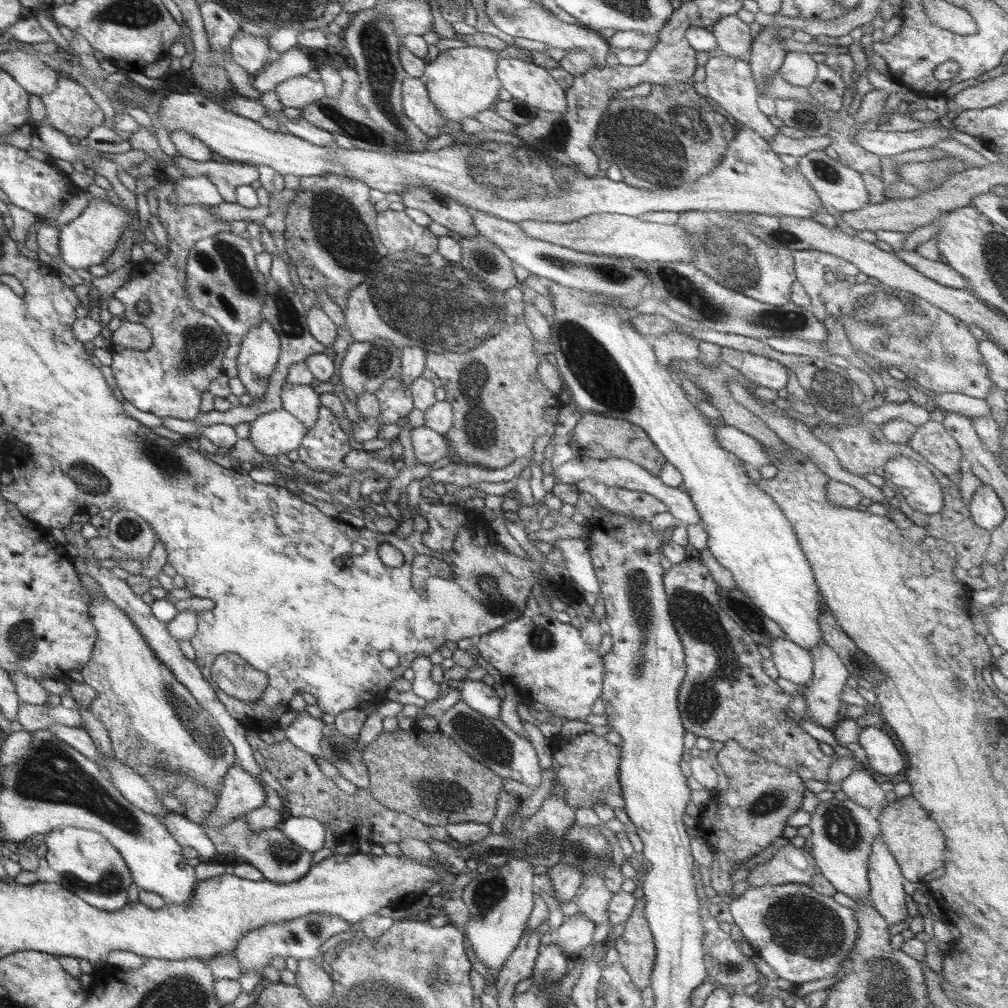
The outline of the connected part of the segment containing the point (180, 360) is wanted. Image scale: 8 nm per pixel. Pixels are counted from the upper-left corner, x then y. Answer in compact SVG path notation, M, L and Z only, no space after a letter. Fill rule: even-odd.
M157 172L157 176L161 176L161 188L157 192L157 206L159 206L159 224L165 228L165 234L167 234L167 256L153 264L149 260L141 262L139 266L135 266L135 272L131 274L133 278L129 282L123 284L123 288L117 288L113 298L119 300L125 308L123 316L127 322L133 322L133 324L139 324L139 326L145 326L145 330L151 332L151 348L147 350L133 350L133 348L109 348L111 350L111 374L115 378L115 384L117 384L117 390L123 394L125 402L131 402L137 410L141 412L149 412L149 414L155 414L157 418L179 418L179 420L193 420L197 414L199 414L199 398L201 398L201 392L207 390L207 386L219 378L223 374L223 366L221 366L221 360L225 358L225 350L227 350L227 338L225 338L225 332L221 330L221 326L201 314L199 310L193 310L189 306L189 300L185 298L185 262L187 262L187 254L191 250L191 246L203 238L213 238L215 234L219 232L233 232L235 236L247 240L247 224L245 222L229 222L229 224L223 224L223 222L217 222L209 210L205 206L183 206L183 208L177 208L177 206L171 206L169 204L169 198L173 194L173 182L175 180L169 180L165 178L161 172ZM139 302L147 302L151 312L147 316L139 316L135 314L135 304Z

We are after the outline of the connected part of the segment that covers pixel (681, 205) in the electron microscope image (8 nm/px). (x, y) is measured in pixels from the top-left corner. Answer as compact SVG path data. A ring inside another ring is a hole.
M193 92L159 98L155 116L157 126L161 126L169 136L173 132L185 132L203 144L215 160L253 168L267 166L273 174L291 174L297 178L343 174L383 194L403 192L407 184L425 184L435 194L443 194L469 210L479 210L481 214L511 224L565 224L591 214L619 214L637 218L647 212L761 214L773 218L787 216L809 220L815 210L825 210L807 180L799 172L783 168L777 156L767 148L765 140L739 124L735 128L735 138L725 148L723 160L709 174L675 188L643 190L627 186L625 182L611 182L603 174L585 178L567 166L547 168L541 158L535 160L535 152L529 152L525 144L505 132L477 132L465 146L449 146L433 152L379 154L357 148L325 150L289 134L269 132L251 120L223 110L219 104L211 102L211 98Z

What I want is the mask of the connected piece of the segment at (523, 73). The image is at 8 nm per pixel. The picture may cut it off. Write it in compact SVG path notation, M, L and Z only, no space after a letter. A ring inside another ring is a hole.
M497 58L497 80L511 100L519 100L539 112L563 112L565 92L555 84L545 68L515 58Z

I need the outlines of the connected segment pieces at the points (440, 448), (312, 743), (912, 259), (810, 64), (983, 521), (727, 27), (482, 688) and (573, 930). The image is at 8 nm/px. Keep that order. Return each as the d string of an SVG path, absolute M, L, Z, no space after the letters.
M429 428L411 430L411 446L417 464L431 464L441 460L443 456L451 456L447 438Z
M297 712L297 718L289 722L289 726L283 730L285 742L291 742L301 752L311 754L313 758L321 754L321 728L323 722L319 718L309 716L307 712Z
M897 250L895 254L897 254L905 264L909 264L909 266L915 268L917 272L921 272L925 278L935 280L935 282L939 282L941 286L971 292L967 280L965 280L961 274L957 274L951 266L943 264L941 260L931 262L931 260L925 260L925 258L921 258L921 256L917 256L917 252L903 252L903 250Z
M787 52L777 72L787 84L797 88L809 88L817 76L817 64L805 52Z
M981 484L973 492L973 496L969 500L967 516L973 520L975 526L991 532L993 528L997 528L1003 522L1003 518L1007 516L1007 512L1005 512L1003 502L995 494L995 490L991 490L989 486Z
M723 16L713 24L709 30L715 36L717 48L723 52L723 56L729 58L743 58L749 56L749 48L753 38L749 38L749 24L743 24L735 16Z
M463 680L459 696L461 696L461 702L467 708L471 708L473 712L481 714L483 718L501 720L499 718L499 714L501 714L501 710L499 710L501 700L497 698L497 692L495 692L493 686L487 686L481 680L479 682L467 682L467 680Z
M575 914L575 916L567 918L553 932L553 944L563 946L567 952L571 952L569 956L575 956L579 952L587 952L589 946L593 944L593 940L591 940L593 930L595 930L595 924L589 918Z

